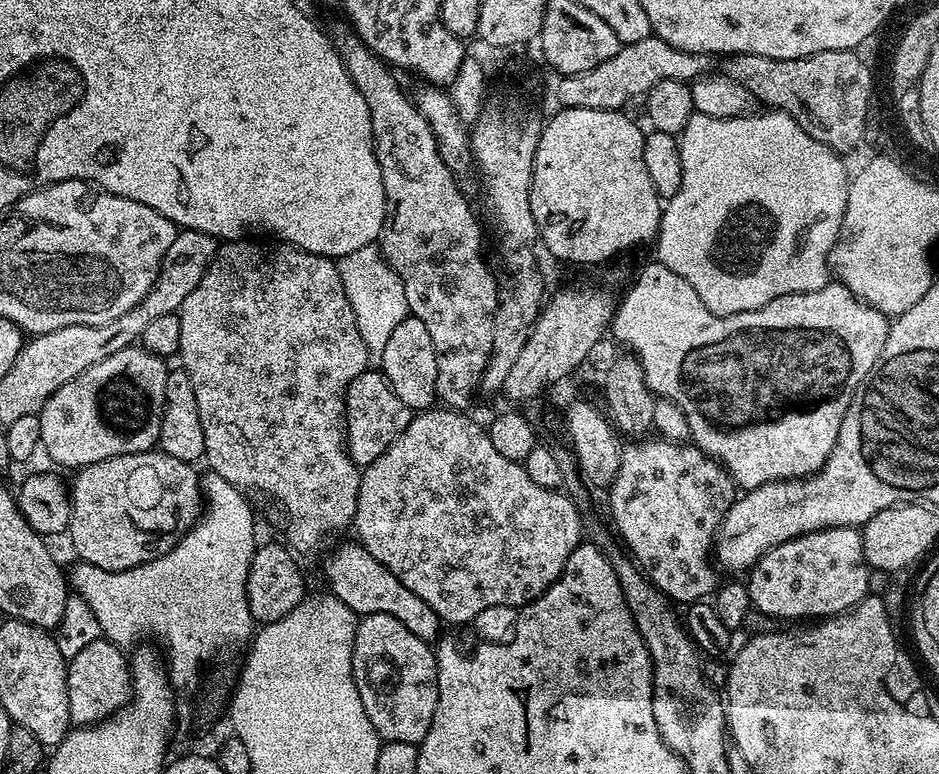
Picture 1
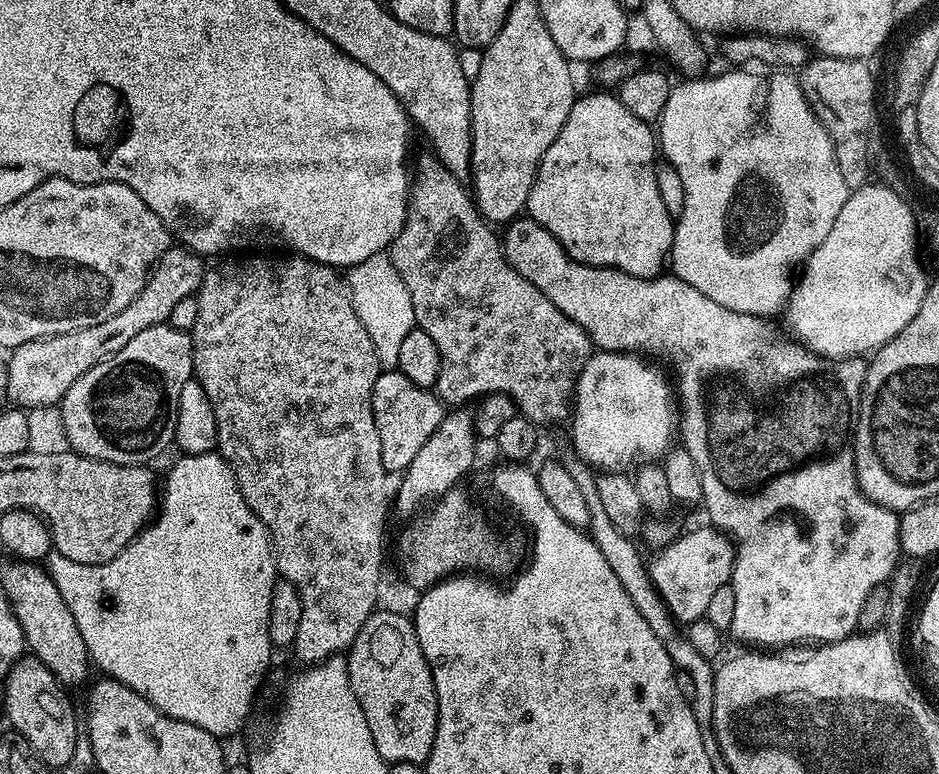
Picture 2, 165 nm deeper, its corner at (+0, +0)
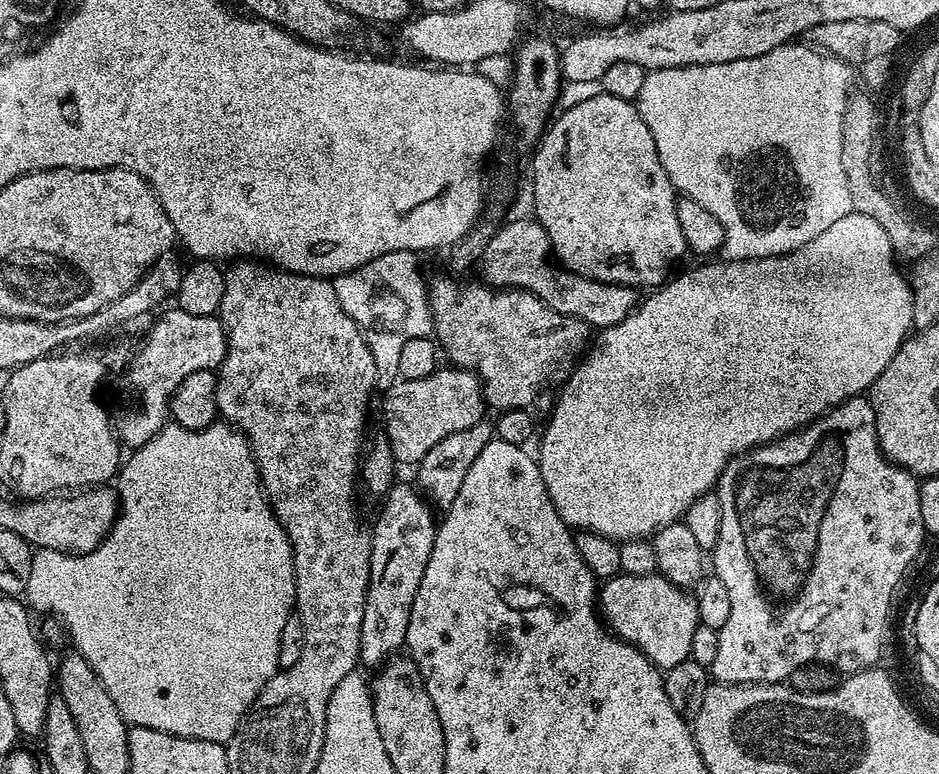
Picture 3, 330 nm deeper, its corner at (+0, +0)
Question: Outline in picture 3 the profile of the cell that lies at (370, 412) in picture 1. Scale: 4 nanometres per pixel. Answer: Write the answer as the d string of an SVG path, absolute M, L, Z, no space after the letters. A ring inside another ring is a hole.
M455 366L437 367L435 372L426 378L413 380L397 379L384 396L384 428L383 435L388 438L388 445L394 454L397 465L419 465L420 459L446 434L458 434L458 430L466 430L478 421L485 419L486 403L482 381L475 372Z

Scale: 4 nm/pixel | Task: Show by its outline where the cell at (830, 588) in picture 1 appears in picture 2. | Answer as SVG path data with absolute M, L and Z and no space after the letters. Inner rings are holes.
M517 218L507 225L502 232L504 257L512 263L512 268L526 278L535 288L540 290L558 306L567 318L573 319L586 332L597 349L606 352L631 352L633 354L649 354L661 352L672 360L680 360L676 364L676 380L678 385L678 436L682 446L694 458L694 466L698 466L698 474L702 474L702 508L708 511L711 527L719 528L727 534L736 546L736 557L732 563L732 579L734 590L734 622L730 636L741 640L744 646L759 646L764 650L780 650L783 644L800 644L803 640L816 640L820 644L833 644L836 640L845 640L857 631L856 623L868 604L868 595L876 587L887 585L892 578L900 551L900 516L895 511L878 502L868 499L868 495L860 491L860 483L856 477L854 454L850 450L850 441L856 427L856 413L860 410L860 392L864 389L864 373L866 364L860 358L845 358L835 361L836 368L831 372L829 361L816 355L799 342L780 344L772 348L772 332L764 328L765 317L742 314L734 310L726 310L726 306L718 306L718 302L710 302L706 294L698 294L694 286L682 282L674 274L661 274L651 280L626 274L617 268L595 268L589 264L578 262L568 256L568 251L542 227L537 220Z

